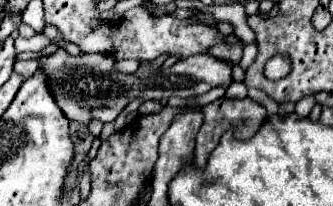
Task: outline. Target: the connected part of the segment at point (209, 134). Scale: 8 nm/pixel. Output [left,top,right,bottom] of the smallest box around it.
[193,98,267,170]

